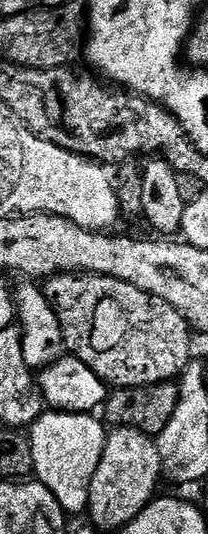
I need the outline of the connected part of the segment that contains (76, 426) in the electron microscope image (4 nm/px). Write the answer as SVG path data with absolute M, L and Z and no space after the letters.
M45 411L30 426L32 473L58 499L65 514L83 514L87 510L91 480L102 459L107 437L105 422L90 413Z

